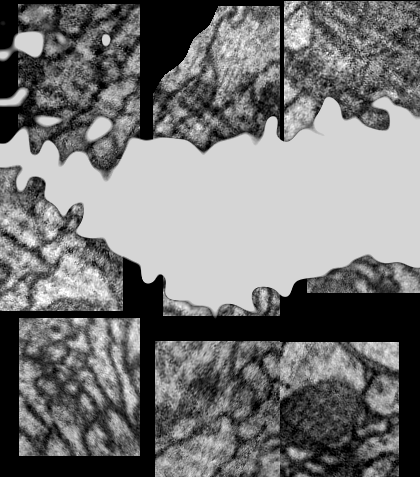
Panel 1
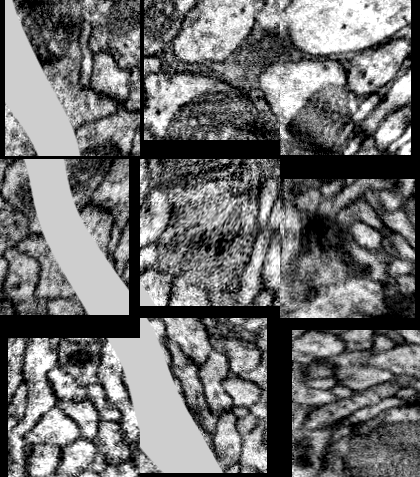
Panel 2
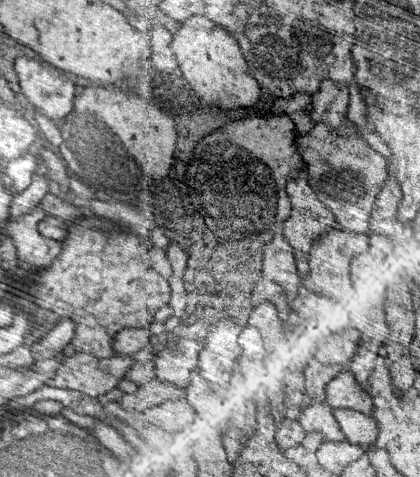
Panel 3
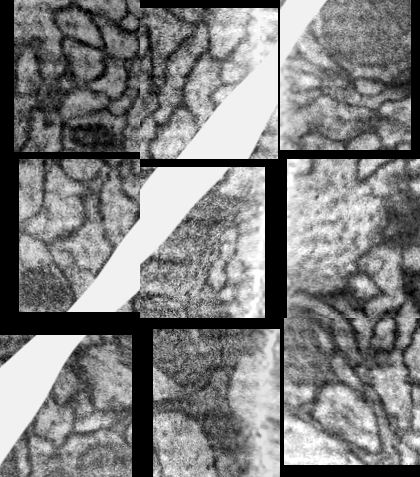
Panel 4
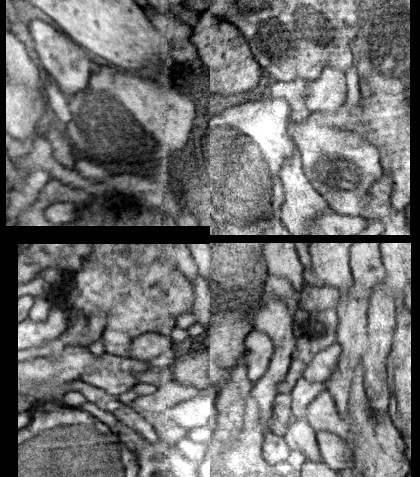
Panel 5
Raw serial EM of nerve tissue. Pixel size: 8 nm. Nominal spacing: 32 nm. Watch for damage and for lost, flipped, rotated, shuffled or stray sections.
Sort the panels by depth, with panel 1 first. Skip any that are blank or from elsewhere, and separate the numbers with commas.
1, 2, 5, 3, 4

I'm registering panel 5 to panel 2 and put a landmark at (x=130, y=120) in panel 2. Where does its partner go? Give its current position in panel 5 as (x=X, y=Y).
(x=303, y=133)

